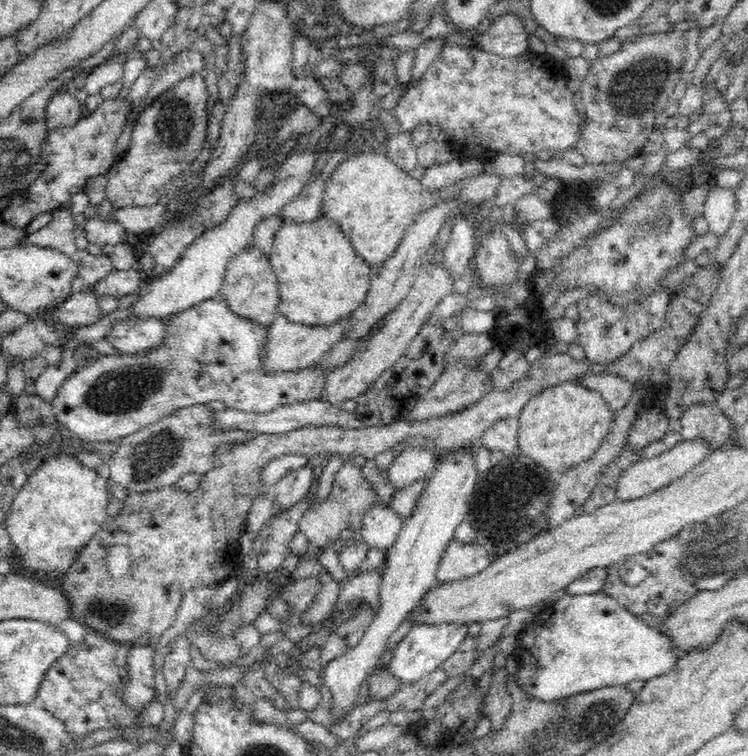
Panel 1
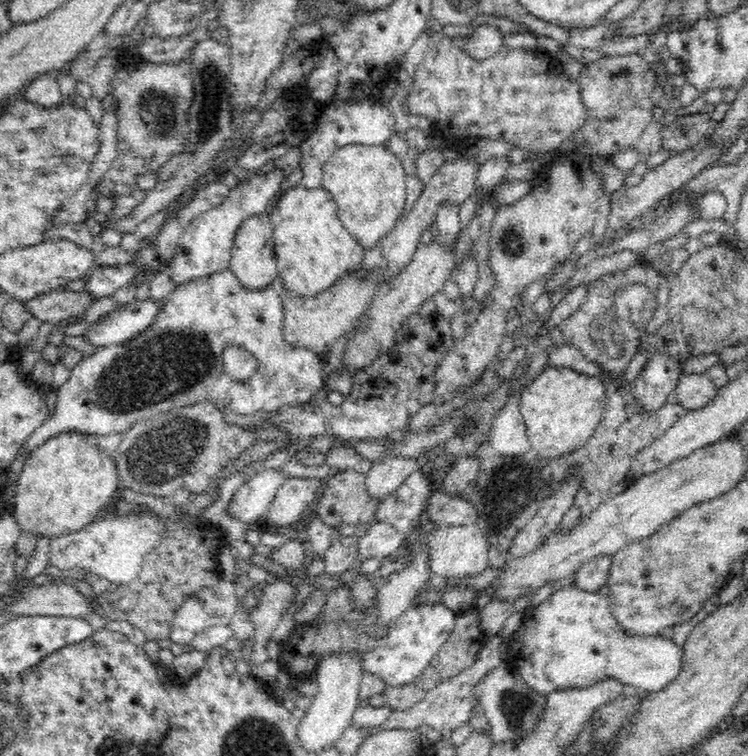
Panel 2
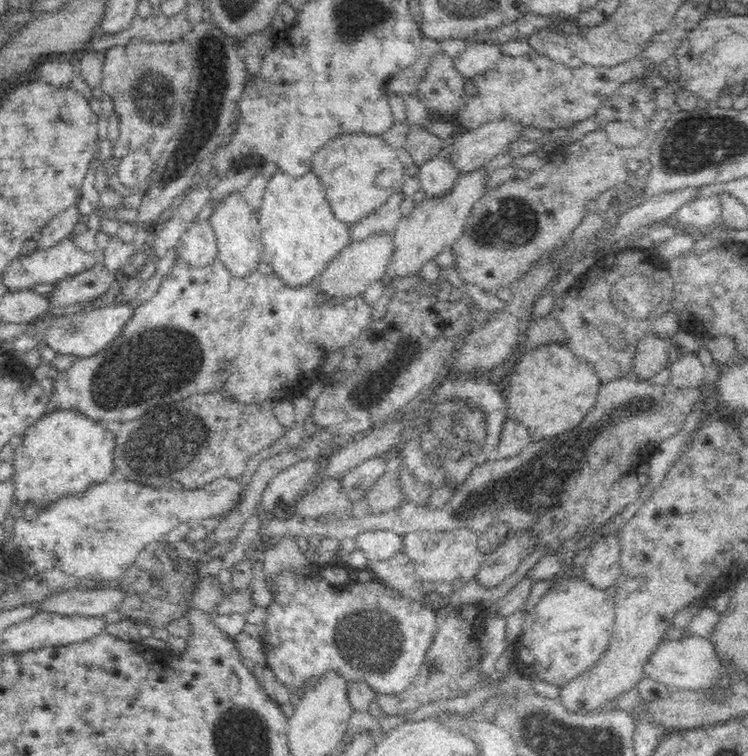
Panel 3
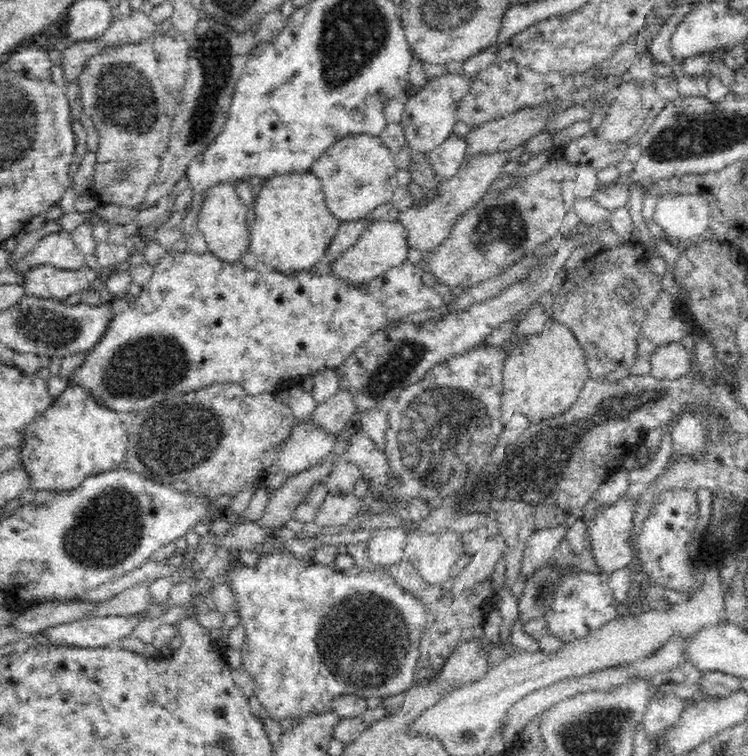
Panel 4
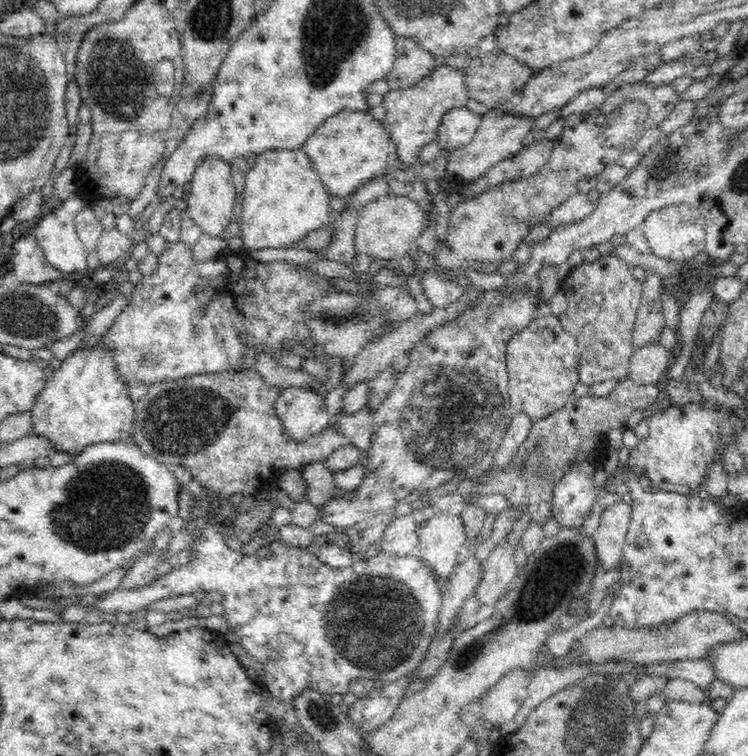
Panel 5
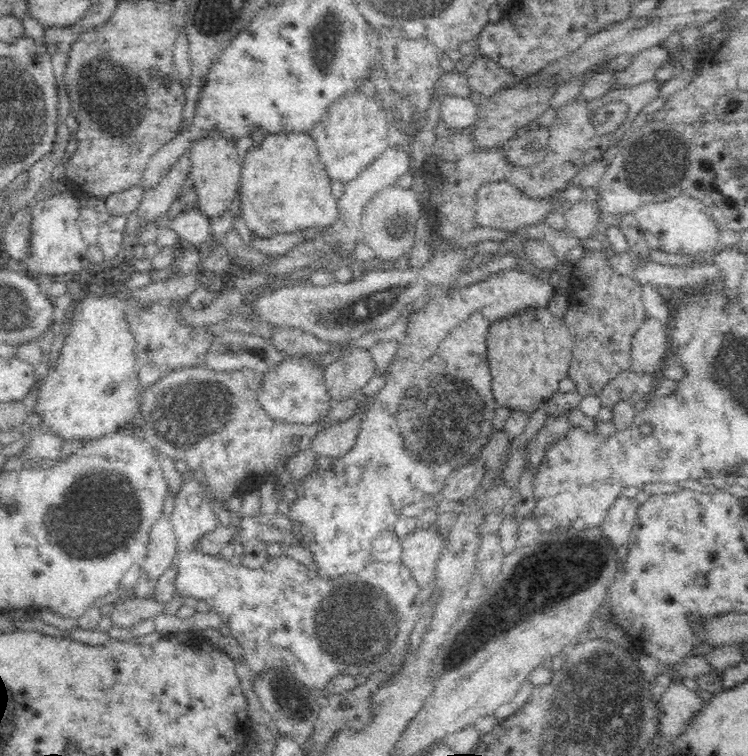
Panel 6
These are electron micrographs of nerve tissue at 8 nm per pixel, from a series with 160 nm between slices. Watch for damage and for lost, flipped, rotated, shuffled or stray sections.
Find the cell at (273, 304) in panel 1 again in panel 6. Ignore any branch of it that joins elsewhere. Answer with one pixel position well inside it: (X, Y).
(216, 170)

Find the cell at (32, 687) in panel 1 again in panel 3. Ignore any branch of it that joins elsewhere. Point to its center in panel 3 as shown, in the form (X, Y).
(47, 630)

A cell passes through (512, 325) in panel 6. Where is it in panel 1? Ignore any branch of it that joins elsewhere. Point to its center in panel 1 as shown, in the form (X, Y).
(560, 428)

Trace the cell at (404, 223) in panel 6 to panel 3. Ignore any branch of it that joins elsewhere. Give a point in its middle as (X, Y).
(350, 273)

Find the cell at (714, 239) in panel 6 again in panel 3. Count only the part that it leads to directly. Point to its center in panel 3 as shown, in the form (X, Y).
(703, 213)

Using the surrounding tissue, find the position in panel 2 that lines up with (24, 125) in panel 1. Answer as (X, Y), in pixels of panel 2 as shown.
(17, 121)

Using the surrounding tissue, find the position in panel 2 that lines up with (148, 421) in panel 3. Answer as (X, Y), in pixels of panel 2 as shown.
(157, 421)

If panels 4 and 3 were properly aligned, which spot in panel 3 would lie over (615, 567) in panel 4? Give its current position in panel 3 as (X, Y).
(613, 579)

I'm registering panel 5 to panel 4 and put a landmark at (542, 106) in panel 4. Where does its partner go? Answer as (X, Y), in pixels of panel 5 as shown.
(551, 95)

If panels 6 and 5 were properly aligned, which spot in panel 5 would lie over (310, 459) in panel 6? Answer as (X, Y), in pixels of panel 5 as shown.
(308, 463)

